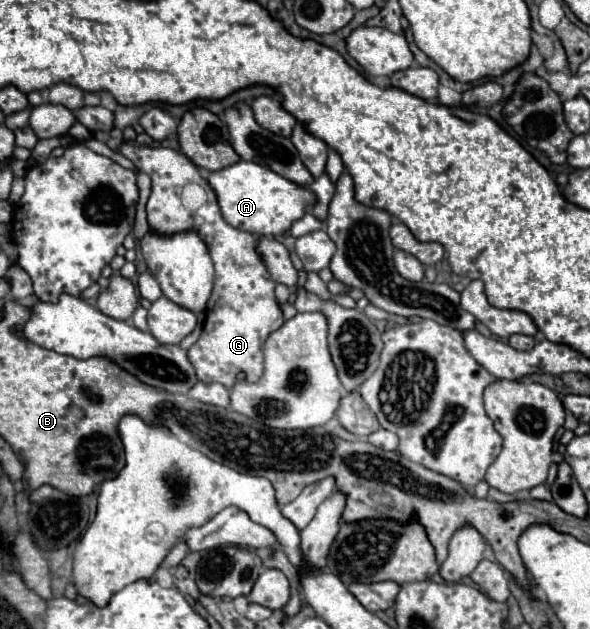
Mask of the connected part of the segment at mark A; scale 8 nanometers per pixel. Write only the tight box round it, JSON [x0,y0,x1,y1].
[209,160,317,236]

